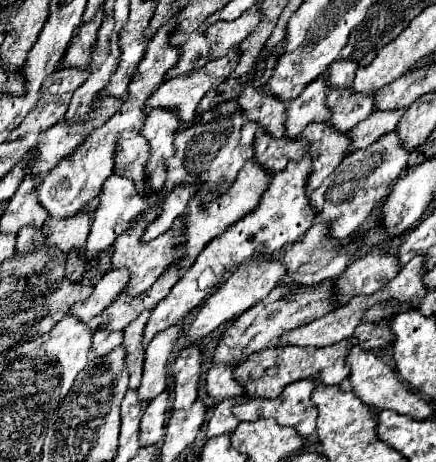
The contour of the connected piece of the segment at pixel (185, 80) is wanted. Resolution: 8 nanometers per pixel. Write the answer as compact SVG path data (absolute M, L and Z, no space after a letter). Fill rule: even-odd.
M233 47L227 55L219 57L219 59L213 59L211 63L207 63L205 67L197 69L197 71L191 71L183 77L177 77L177 79L169 79L167 83L163 83L153 95L151 99L147 99L147 111L155 109L155 107L167 107L167 109L177 109L179 115L181 115L181 121L183 123L189 123L193 117L195 117L195 109L199 105L199 101L203 99L203 95L211 89L211 87L219 87L219 83L223 83L231 71L237 67L239 63L239 47Z

